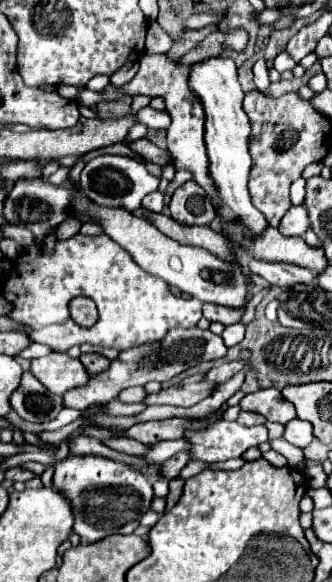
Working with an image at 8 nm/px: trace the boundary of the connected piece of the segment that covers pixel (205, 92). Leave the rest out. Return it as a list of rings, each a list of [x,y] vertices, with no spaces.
[[[212,56],[206,60],[200,60],[192,66],[190,78],[188,78],[190,90],[200,98],[206,114],[206,148],[208,148],[208,158],[210,158],[210,176],[218,188],[222,206],[218,210],[220,216],[220,230],[222,230],[222,220],[234,220],[240,218],[244,226],[252,234],[260,234],[268,222],[266,218],[252,206],[250,194],[248,194],[248,170],[252,166],[252,158],[248,154],[248,138],[250,138],[250,122],[246,112],[242,110],[242,98],[244,92],[238,82],[236,74],[236,64],[232,58],[222,58],[222,56]]]

